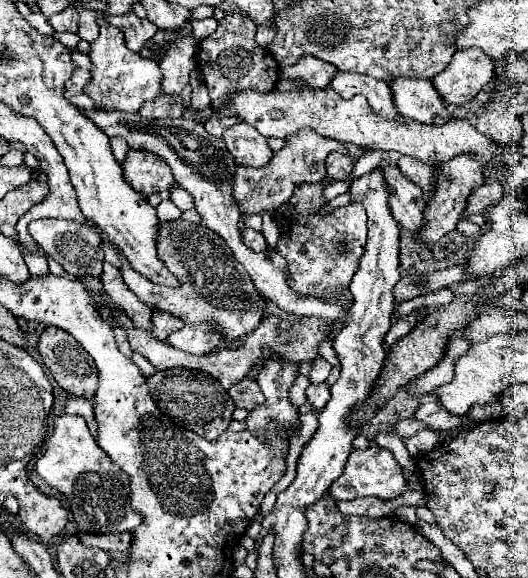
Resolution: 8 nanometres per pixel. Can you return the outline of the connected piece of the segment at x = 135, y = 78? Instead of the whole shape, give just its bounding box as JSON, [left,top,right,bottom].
[85,16,163,112]

